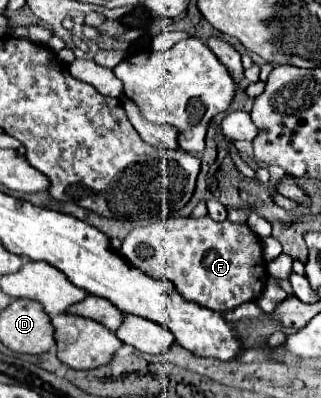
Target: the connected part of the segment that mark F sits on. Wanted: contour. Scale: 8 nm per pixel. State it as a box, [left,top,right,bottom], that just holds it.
[120,216,268,312]

